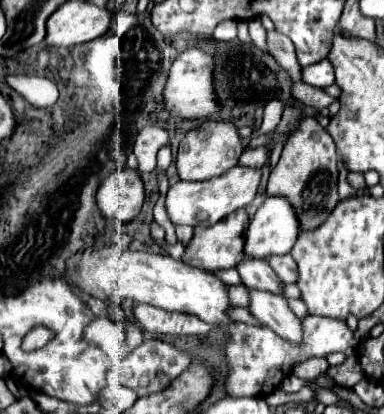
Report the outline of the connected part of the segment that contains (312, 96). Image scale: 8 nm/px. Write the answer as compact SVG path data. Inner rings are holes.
M302 82L292 84L292 94L294 94L294 98L298 98L302 102L326 102L326 106L336 102L334 96L328 96L320 88L314 88L314 86L308 86L308 84L302 84Z

